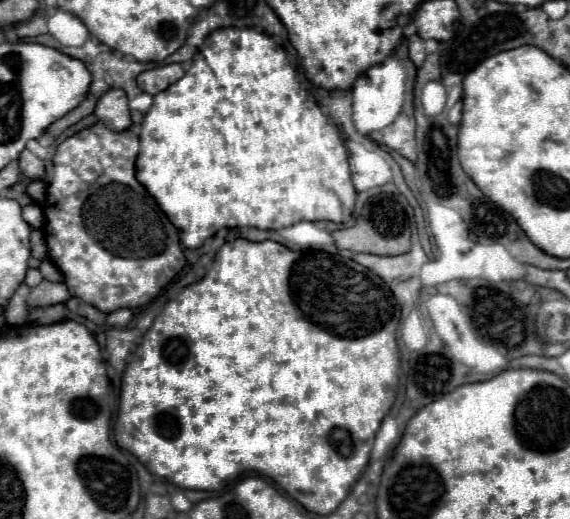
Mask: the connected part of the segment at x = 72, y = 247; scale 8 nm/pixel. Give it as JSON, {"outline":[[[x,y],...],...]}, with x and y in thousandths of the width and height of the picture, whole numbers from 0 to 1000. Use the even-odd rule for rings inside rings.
{"outline":[[[177,233],[118,264],[96,291],[96,341],[82,360],[75,395],[86,503],[111,526],[111,545],[128,572],[170,592],[181,603],[212,592],[254,592],[282,557],[321,518],[325,491],[311,441],[279,403],[258,364],[237,345],[237,306],[244,295],[244,264],[230,252],[195,252]]]}

